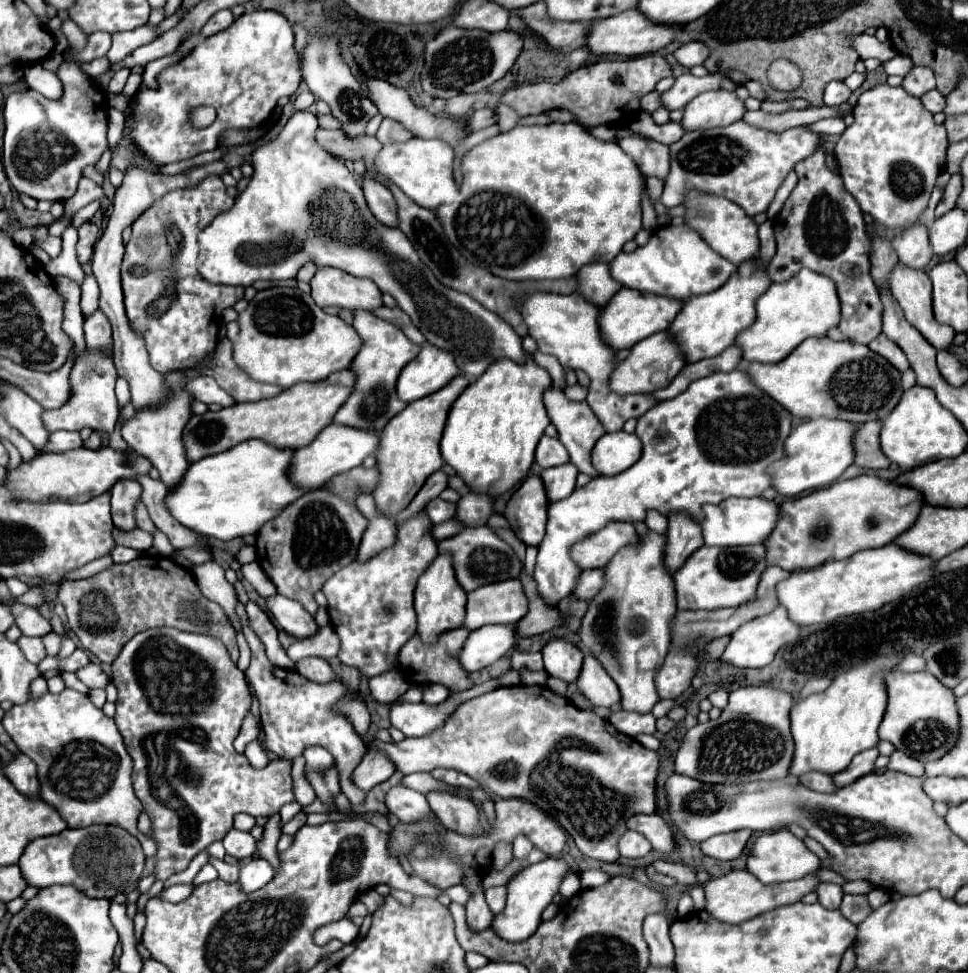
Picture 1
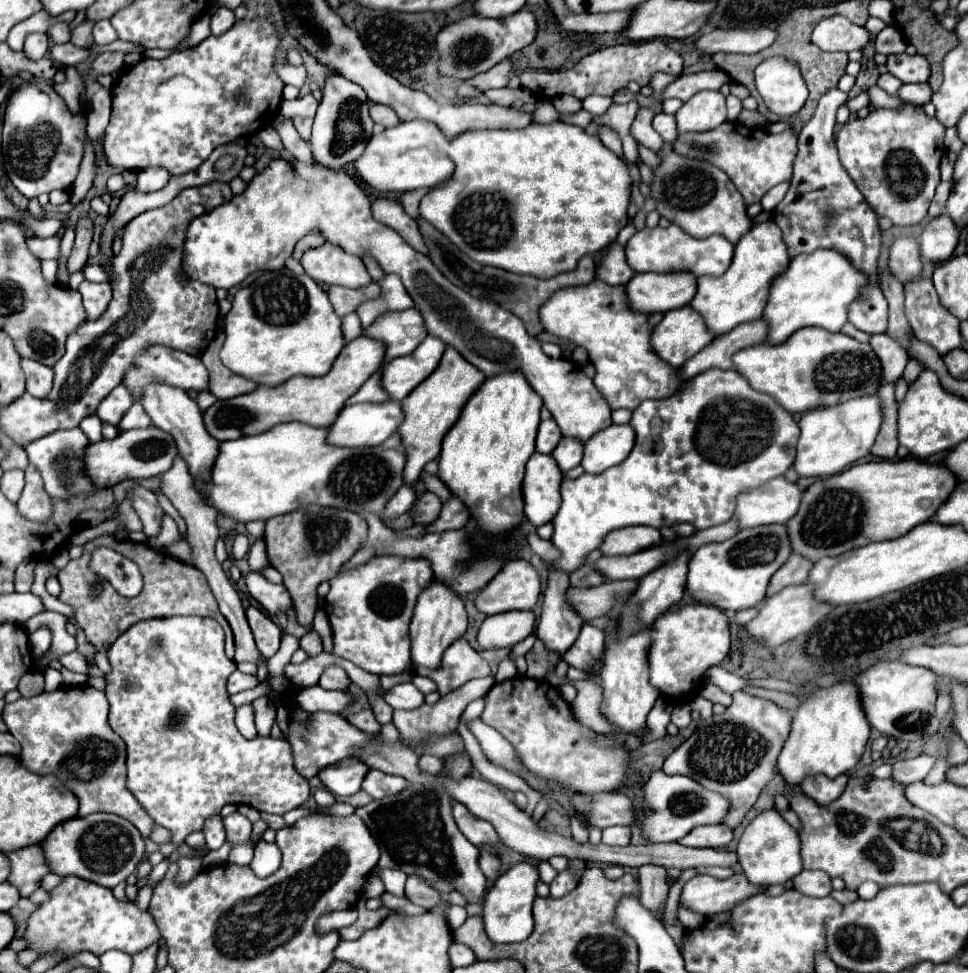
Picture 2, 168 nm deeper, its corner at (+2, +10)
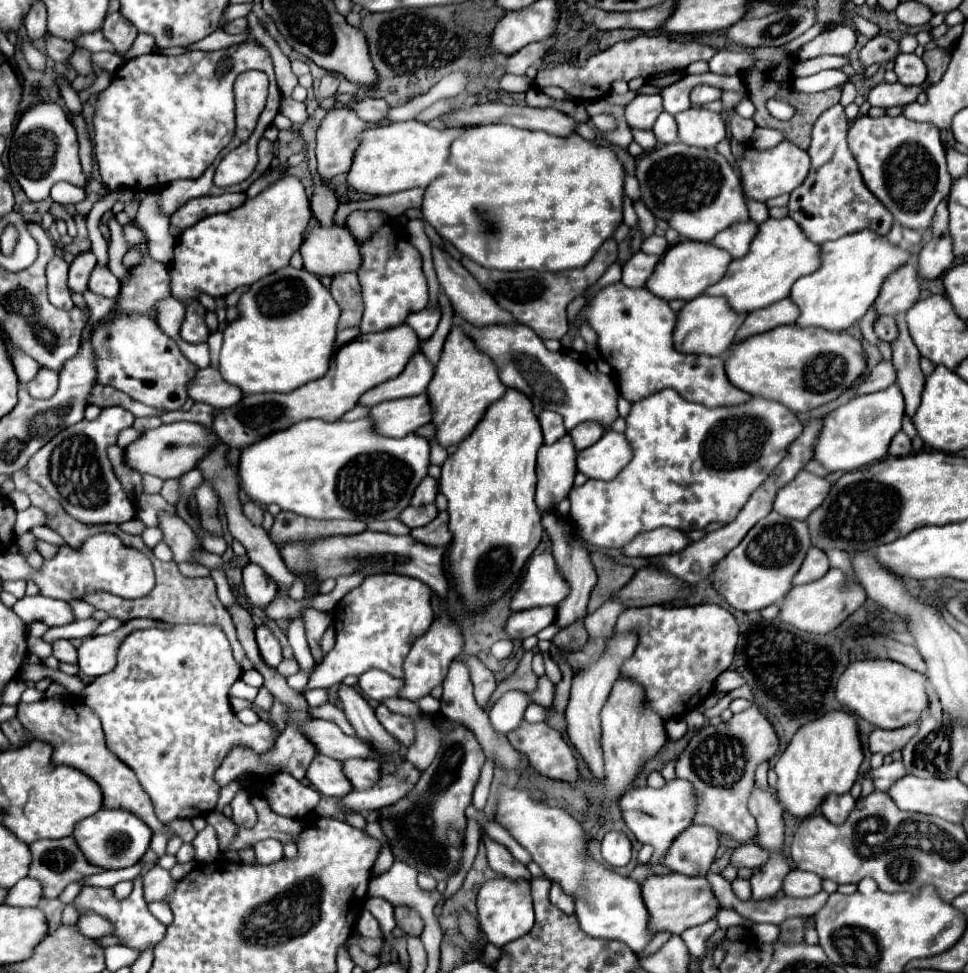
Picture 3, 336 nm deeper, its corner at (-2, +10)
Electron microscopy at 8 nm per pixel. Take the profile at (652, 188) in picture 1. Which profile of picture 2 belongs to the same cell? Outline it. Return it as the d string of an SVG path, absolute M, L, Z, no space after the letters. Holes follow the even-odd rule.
M639 147L639 155L641 155L643 163L645 163L645 165L649 165L651 169L653 169L653 167L659 167L659 163L661 163L661 157L659 157L657 153L649 151L647 147Z

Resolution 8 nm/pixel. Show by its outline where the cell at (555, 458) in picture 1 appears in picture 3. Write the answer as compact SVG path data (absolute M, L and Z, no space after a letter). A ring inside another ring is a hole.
M541 411L537 415L539 419L539 425L541 425L541 431L543 431L543 439L547 445L559 441L567 431L563 427L563 417L555 411Z

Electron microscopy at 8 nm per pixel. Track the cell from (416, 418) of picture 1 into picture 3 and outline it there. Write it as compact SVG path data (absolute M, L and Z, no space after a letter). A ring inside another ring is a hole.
M453 327L445 339L441 361L435 367L435 375L427 387L427 395L433 403L433 423L437 427L435 439L443 445L457 445L471 435L475 425L483 419L489 405L499 401L507 387L499 379L499 367L495 361L477 349L475 341L461 329Z

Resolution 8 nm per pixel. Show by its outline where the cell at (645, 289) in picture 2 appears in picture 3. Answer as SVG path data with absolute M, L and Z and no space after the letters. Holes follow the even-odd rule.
M681 241L675 243L657 263L653 277L647 283L647 289L665 299L695 299L697 295L705 293L707 287L723 279L723 271L727 271L727 263L731 263L731 255L727 251L719 251L719 247L711 247L711 243L699 243L699 241Z

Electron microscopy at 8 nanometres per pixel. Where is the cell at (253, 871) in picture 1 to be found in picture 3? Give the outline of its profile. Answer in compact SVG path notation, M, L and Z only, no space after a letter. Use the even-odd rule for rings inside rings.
M265 839L263 843L257 843L253 849L255 849L257 861L261 865L269 865L269 863L275 863L275 861L283 859L283 845L275 839Z

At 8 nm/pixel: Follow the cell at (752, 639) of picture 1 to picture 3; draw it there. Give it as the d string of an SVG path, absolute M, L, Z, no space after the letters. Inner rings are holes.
M829 569L825 577L791 589L785 601L781 603L779 619L801 631L829 633L835 627L839 627L839 623L843 623L843 619L847 619L853 611L857 611L865 603L865 599L867 595L859 583L851 583L849 577L839 569Z

